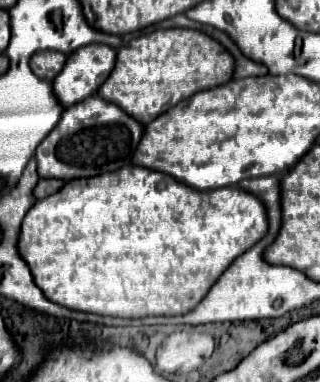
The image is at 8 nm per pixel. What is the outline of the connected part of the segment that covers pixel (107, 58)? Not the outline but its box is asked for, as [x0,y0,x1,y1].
[53,44,115,108]

